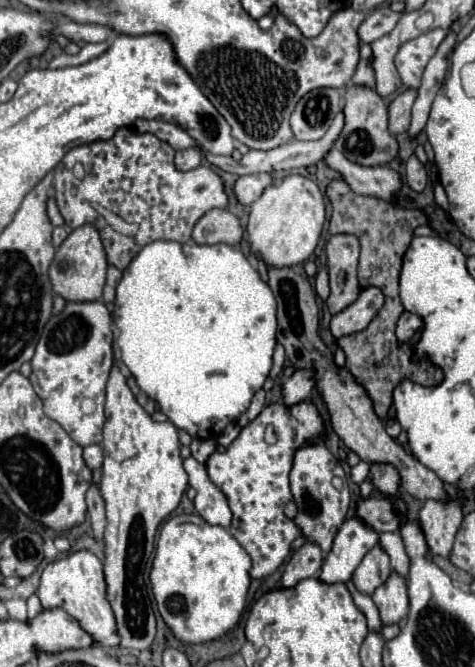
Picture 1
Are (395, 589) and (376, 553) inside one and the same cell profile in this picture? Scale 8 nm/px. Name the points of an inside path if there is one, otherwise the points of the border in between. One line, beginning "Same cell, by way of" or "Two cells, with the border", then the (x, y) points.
Two cells, with the border (372, 596), (374, 594), (374, 591), (378, 587), (380, 587), (380, 585), (383, 585), (393, 572)

